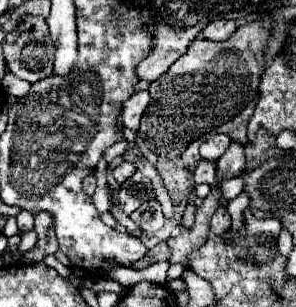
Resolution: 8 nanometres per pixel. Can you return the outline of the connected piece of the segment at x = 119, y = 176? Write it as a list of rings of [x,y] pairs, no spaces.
[[[124,161],[124,163],[120,163],[118,167],[112,169],[112,175],[114,175],[114,179],[116,179],[118,183],[124,183],[134,171],[136,171],[136,167],[134,167],[132,163],[126,163],[126,161]]]

